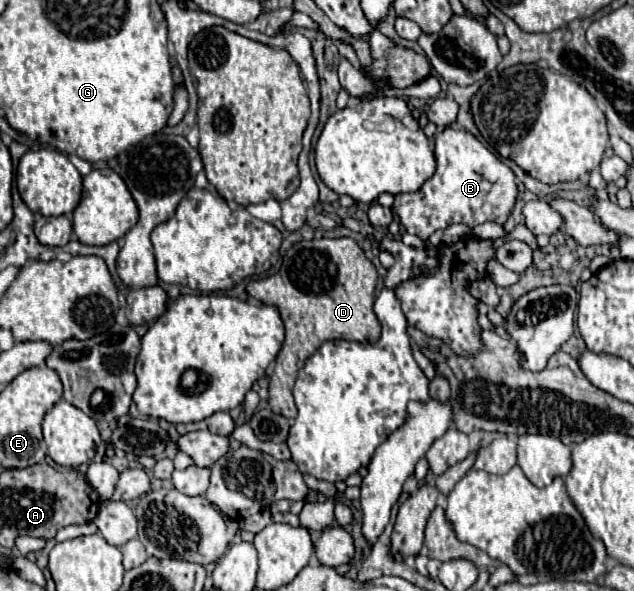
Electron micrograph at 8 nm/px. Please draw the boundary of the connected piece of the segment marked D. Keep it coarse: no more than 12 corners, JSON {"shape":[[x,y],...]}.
{"shape":[[352,238],[302,240],[246,292],[286,340],[268,404],[326,340],[376,342],[378,274]]}

